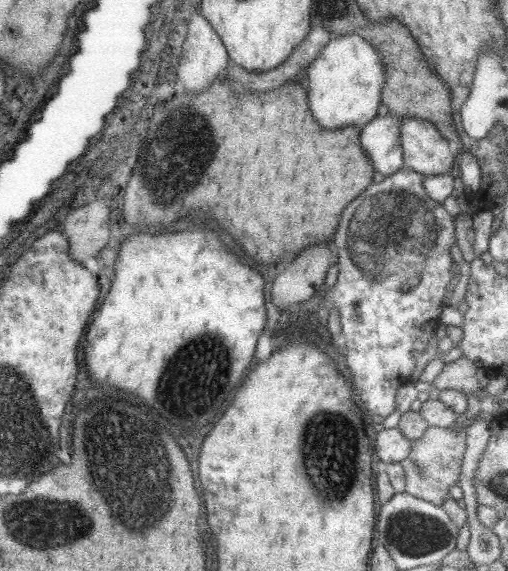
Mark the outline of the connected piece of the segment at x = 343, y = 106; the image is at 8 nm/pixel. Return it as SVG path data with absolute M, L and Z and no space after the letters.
M356 33L331 37L306 67L304 90L313 119L323 129L338 129L348 125L362 128L377 115L384 77L380 58L365 39Z

